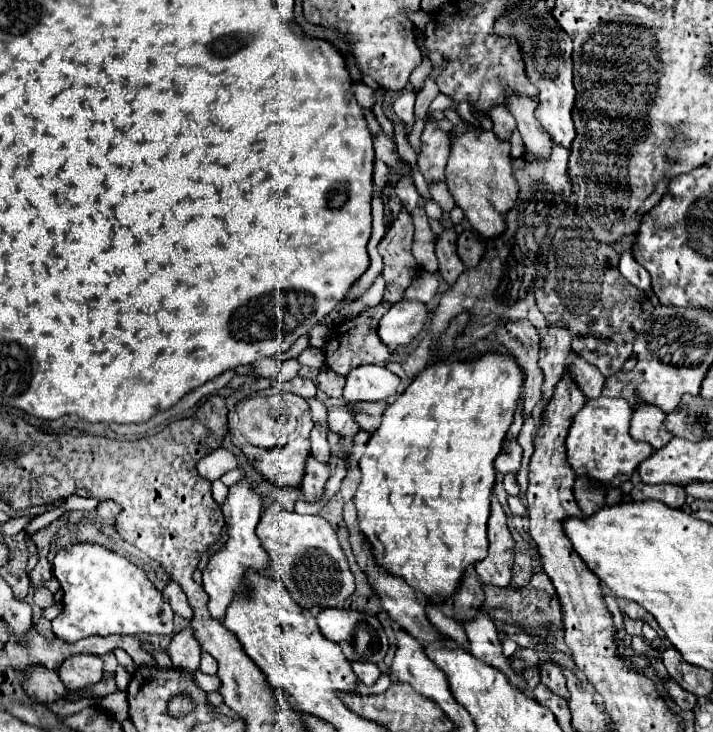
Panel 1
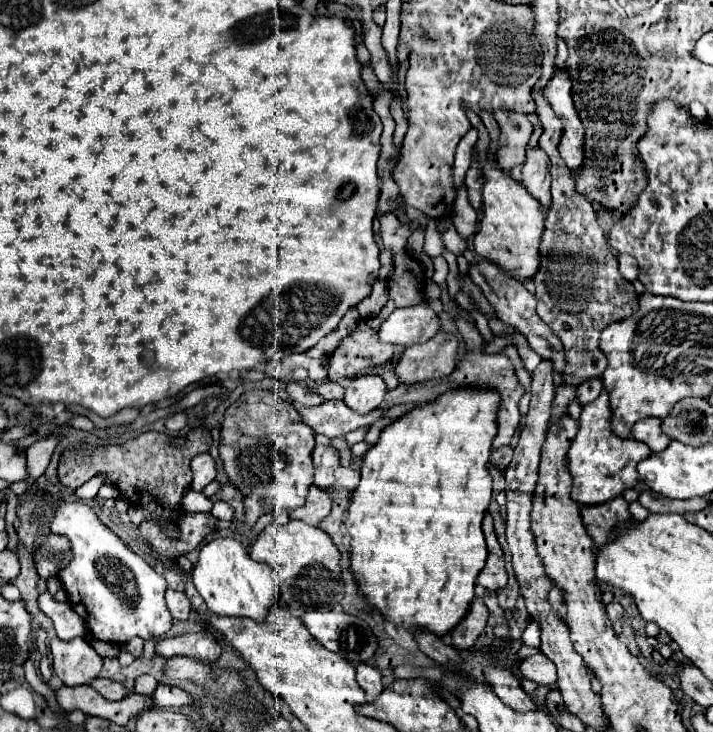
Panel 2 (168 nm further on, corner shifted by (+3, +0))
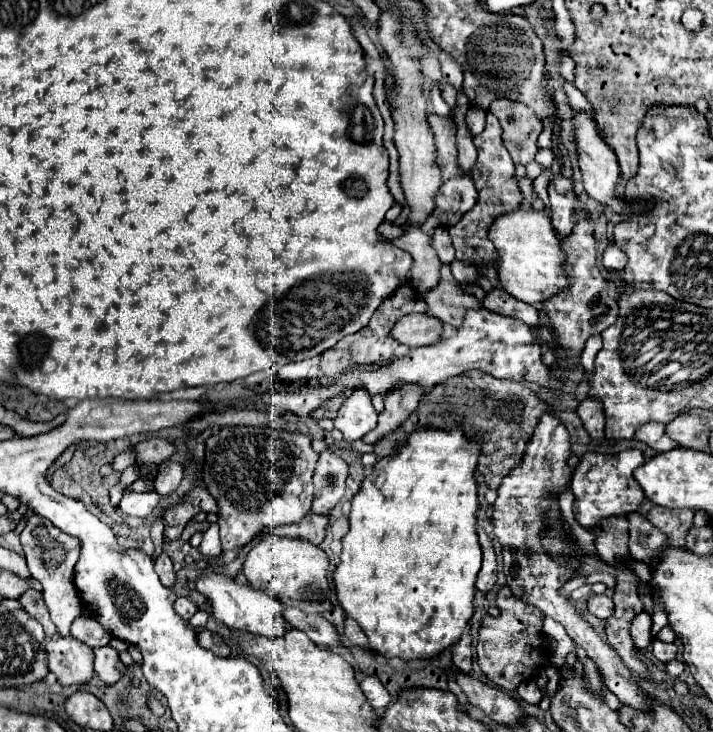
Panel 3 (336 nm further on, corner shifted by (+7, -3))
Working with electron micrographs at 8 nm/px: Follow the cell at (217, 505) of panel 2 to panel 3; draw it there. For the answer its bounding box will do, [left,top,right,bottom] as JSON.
[199,524,221,556]

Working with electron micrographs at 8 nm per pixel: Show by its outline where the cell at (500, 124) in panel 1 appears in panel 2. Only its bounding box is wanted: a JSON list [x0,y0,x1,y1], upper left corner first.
[493,111,533,171]

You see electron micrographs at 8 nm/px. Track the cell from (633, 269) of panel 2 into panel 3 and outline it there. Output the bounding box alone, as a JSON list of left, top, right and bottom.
[603,246,627,272]

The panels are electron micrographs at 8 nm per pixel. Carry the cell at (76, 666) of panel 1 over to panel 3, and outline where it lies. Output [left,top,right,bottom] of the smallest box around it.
[45,634,95,684]

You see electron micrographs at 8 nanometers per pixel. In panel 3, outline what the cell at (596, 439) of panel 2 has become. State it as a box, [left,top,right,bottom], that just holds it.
[571,450,645,530]

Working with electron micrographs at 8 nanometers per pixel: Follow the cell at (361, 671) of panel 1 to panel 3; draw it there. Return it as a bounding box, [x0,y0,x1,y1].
[361,676,391,710]

